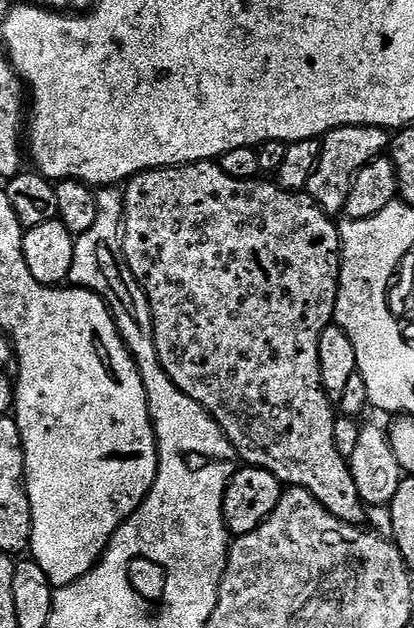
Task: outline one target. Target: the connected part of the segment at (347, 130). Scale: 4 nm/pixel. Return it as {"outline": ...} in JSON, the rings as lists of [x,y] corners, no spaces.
{"outline":[[[349,125],[338,127],[322,136],[321,157],[317,161],[317,169],[313,169],[313,177],[309,177],[306,194],[321,205],[321,209],[332,217],[339,217],[346,212],[349,201],[349,189],[355,180],[355,174],[365,165],[380,158],[389,147],[389,131],[385,127],[366,127],[365,125]]]}

